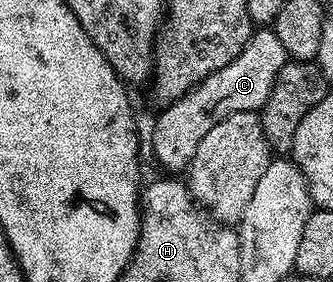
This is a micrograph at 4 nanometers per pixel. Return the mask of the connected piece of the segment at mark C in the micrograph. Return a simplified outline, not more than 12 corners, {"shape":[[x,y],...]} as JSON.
{"shape":[[254,30],[157,115],[154,160],[184,172],[231,113],[260,112],[286,62]]}

